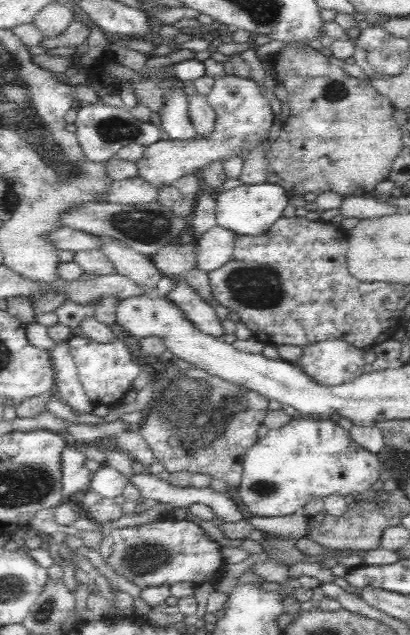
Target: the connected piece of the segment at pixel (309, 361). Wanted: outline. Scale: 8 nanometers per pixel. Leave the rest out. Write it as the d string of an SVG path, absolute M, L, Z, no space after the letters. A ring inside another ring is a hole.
M332 339L301 348L302 355L293 363L320 385L344 385L363 374L364 350L346 341Z

